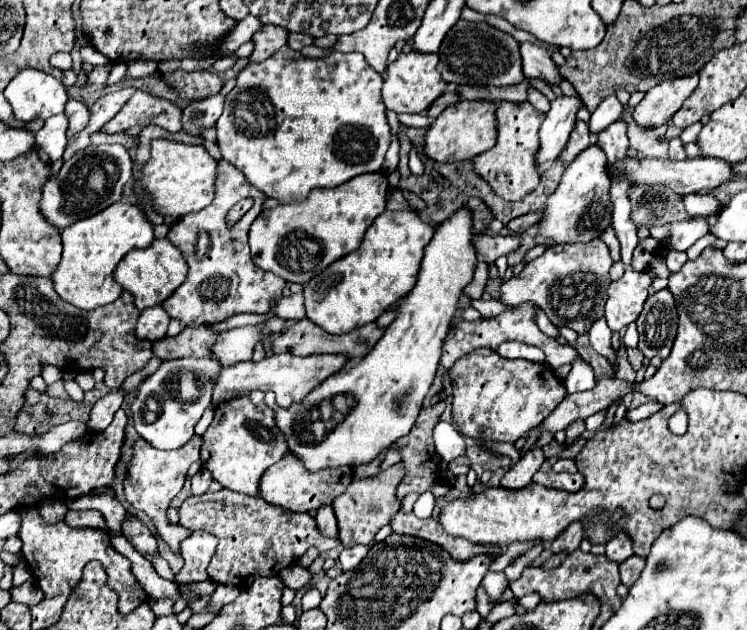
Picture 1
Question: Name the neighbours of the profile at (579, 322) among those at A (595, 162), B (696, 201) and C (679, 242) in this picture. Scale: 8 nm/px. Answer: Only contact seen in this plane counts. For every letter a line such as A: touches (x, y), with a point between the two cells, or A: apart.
A: touches (574, 243)
B: apart
C: apart

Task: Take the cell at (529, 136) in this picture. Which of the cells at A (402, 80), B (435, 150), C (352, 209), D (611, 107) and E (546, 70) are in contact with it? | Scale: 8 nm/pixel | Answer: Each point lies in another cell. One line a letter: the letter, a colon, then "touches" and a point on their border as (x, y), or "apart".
A: apart
B: touches (496, 135)
C: apart
D: apart
E: apart

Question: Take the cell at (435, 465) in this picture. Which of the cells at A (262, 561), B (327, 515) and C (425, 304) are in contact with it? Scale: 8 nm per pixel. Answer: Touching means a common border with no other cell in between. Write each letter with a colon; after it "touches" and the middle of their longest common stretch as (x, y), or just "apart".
A: apart
B: apart
C: touches (410, 430)

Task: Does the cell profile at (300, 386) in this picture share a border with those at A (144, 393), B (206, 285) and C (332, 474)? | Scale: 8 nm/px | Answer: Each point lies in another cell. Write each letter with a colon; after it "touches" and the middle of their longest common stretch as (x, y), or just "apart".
A: touches (213, 384)
B: apart
C: apart

